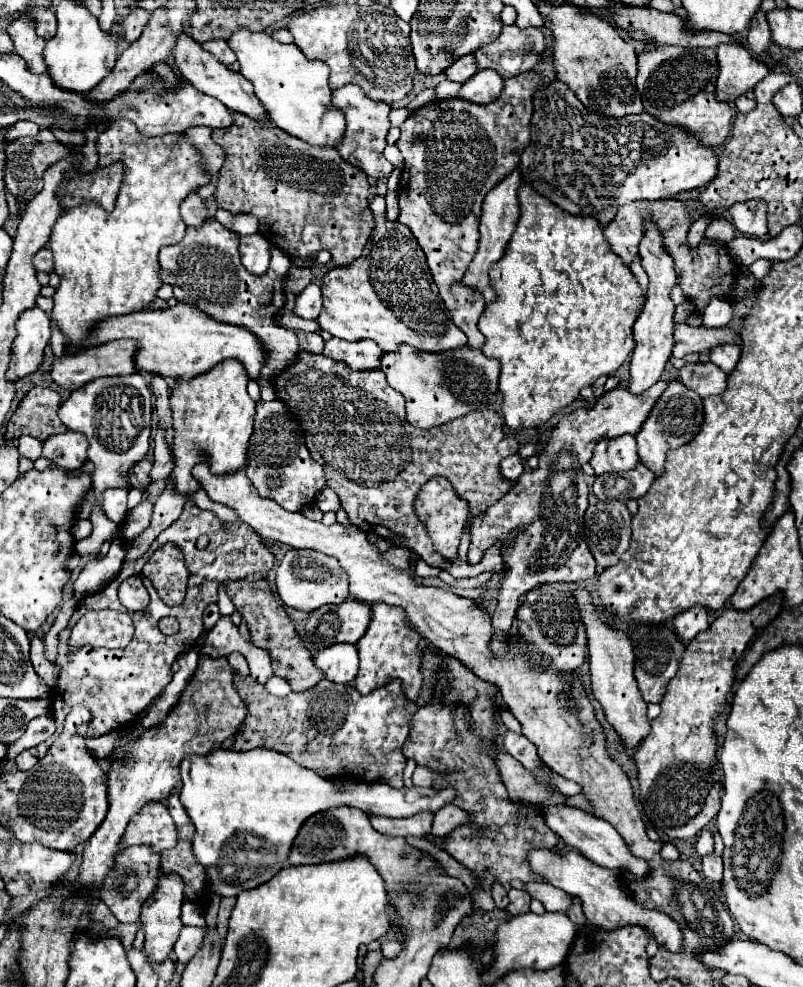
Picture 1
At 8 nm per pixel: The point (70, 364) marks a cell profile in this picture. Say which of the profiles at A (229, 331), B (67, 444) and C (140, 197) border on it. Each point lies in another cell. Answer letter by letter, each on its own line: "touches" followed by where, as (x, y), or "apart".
A: touches (116, 339)
B: apart
C: touches (74, 353)

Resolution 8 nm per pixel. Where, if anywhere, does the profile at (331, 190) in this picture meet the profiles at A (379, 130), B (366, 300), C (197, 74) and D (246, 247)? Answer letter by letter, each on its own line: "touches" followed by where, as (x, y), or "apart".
A: touches (350, 162)
B: touches (366, 241)
C: touches (250, 117)
D: touches (265, 238)

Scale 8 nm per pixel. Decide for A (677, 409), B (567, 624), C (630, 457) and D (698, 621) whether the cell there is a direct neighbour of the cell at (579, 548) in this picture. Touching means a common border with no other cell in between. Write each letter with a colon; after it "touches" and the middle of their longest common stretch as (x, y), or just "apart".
A: touches (651, 410)
B: touches (520, 601)
C: touches (608, 438)
D: apart

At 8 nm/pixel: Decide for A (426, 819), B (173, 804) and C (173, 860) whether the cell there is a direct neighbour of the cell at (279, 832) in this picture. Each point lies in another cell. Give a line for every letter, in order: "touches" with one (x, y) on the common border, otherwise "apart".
A: touches (400, 817)
B: touches (184, 807)
C: touches (195, 856)

